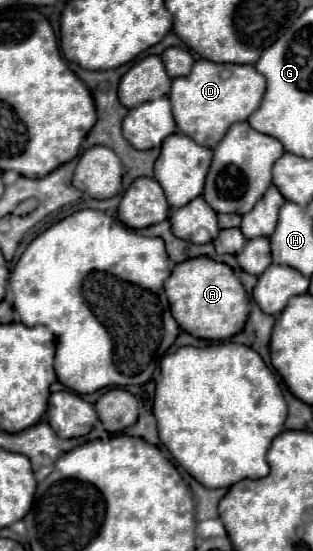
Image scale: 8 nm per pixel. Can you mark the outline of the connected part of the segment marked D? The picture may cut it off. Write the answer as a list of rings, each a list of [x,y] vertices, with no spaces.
[[[199,59],[187,77],[173,79],[169,91],[177,129],[187,137],[193,137],[199,145],[211,149],[223,139],[229,125],[249,119],[249,115],[259,107],[263,95],[265,77],[261,77],[253,65],[213,63],[207,59]]]

